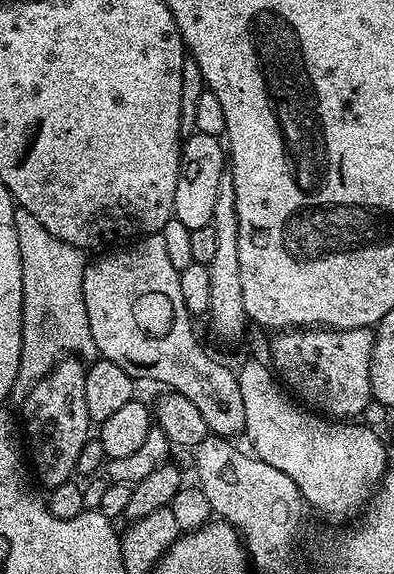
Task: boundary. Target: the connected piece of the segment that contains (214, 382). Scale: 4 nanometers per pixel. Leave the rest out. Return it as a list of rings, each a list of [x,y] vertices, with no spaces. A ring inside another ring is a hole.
[[[162,233],[149,234],[135,240],[132,246],[123,246],[120,250],[115,250],[112,254],[107,254],[104,258],[88,261],[85,272],[83,273],[83,299],[85,300],[85,312],[89,316],[89,332],[93,332],[95,349],[102,357],[108,358],[117,368],[125,368],[125,372],[130,378],[147,382],[160,382],[168,391],[175,391],[181,396],[193,402],[194,407],[199,408],[202,419],[211,432],[221,432],[222,437],[228,440],[238,439],[245,431],[245,404],[241,400],[241,384],[239,383],[238,373],[234,369],[230,370],[223,362],[218,362],[213,355],[207,354],[205,347],[199,343],[199,338],[195,335],[195,326],[193,316],[185,308],[185,300],[181,300],[181,280],[179,279],[179,270],[173,268],[169,260],[169,252],[165,252],[165,240]]]

